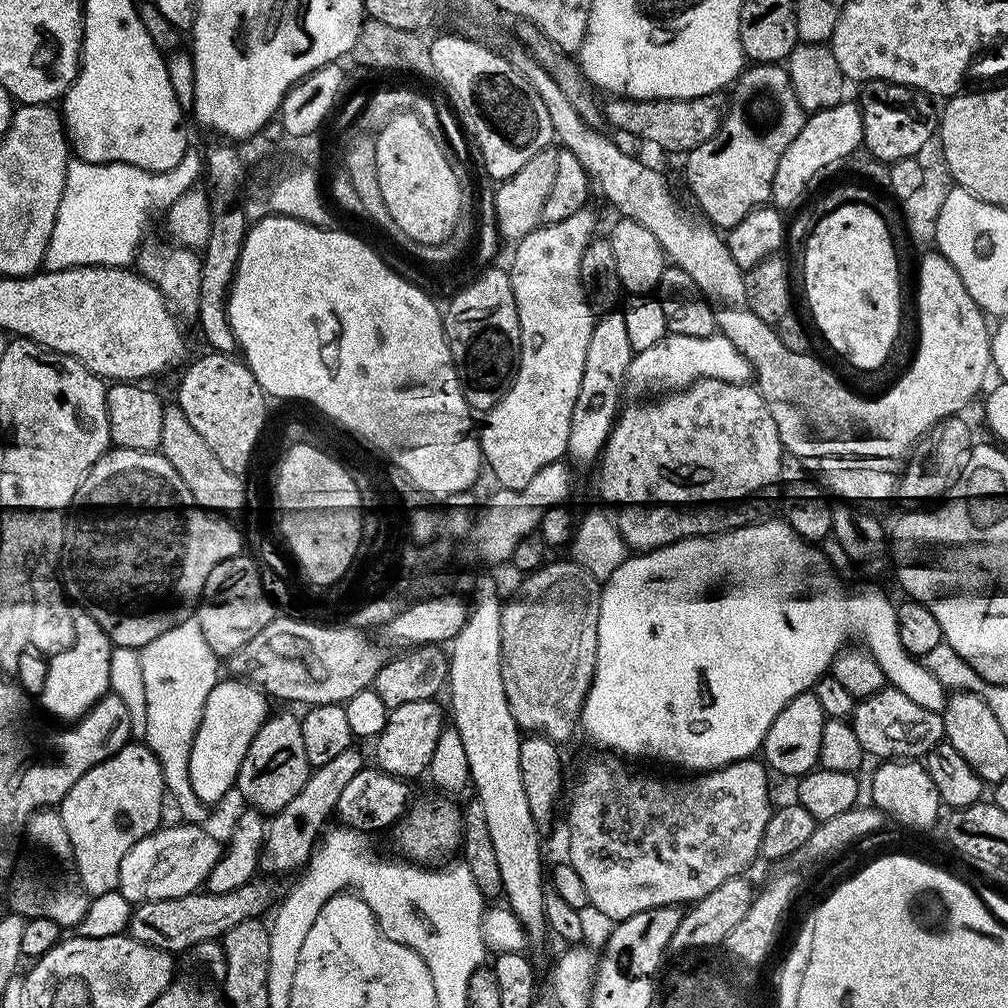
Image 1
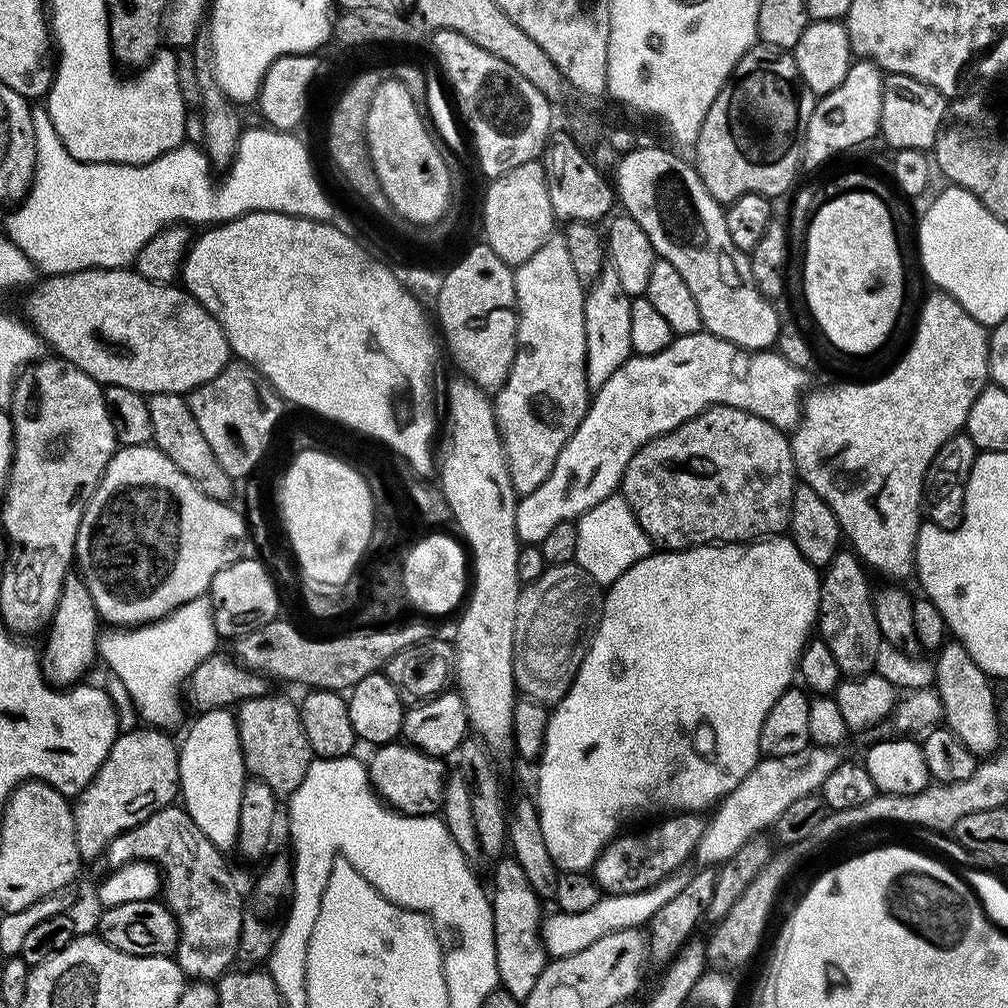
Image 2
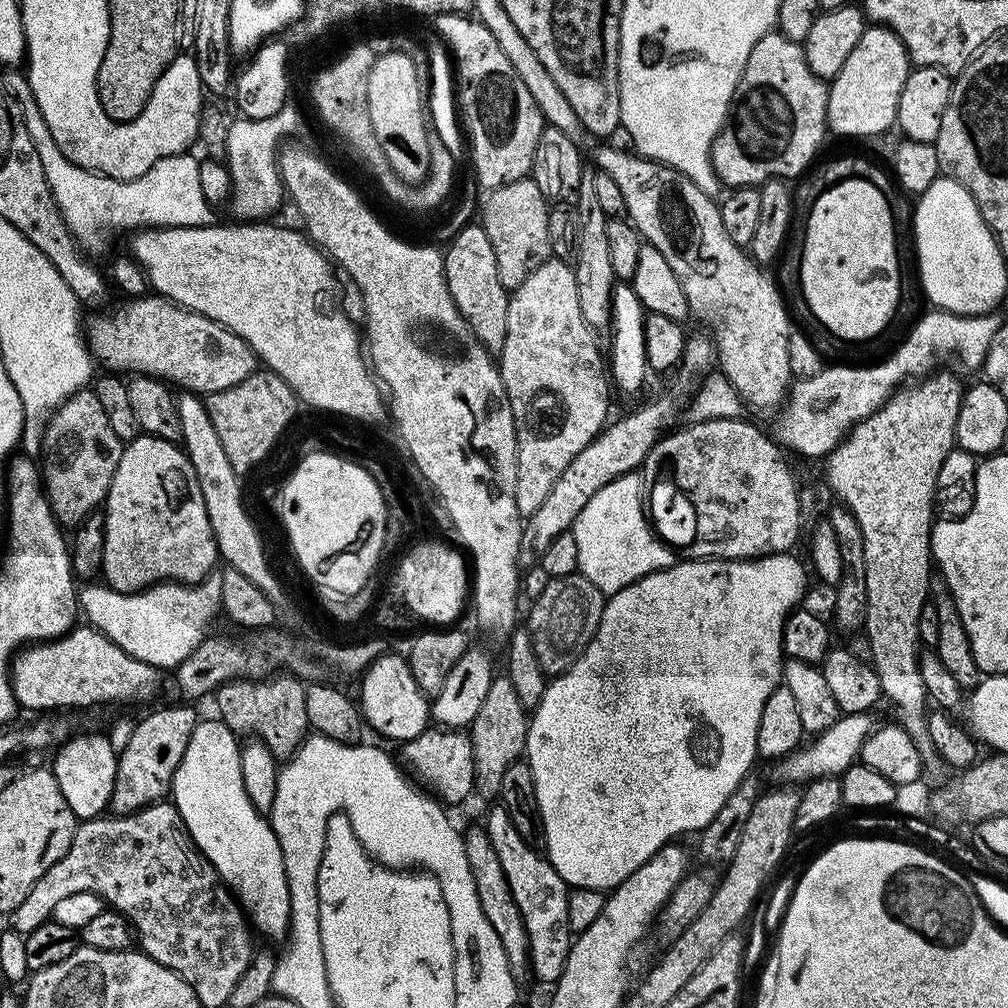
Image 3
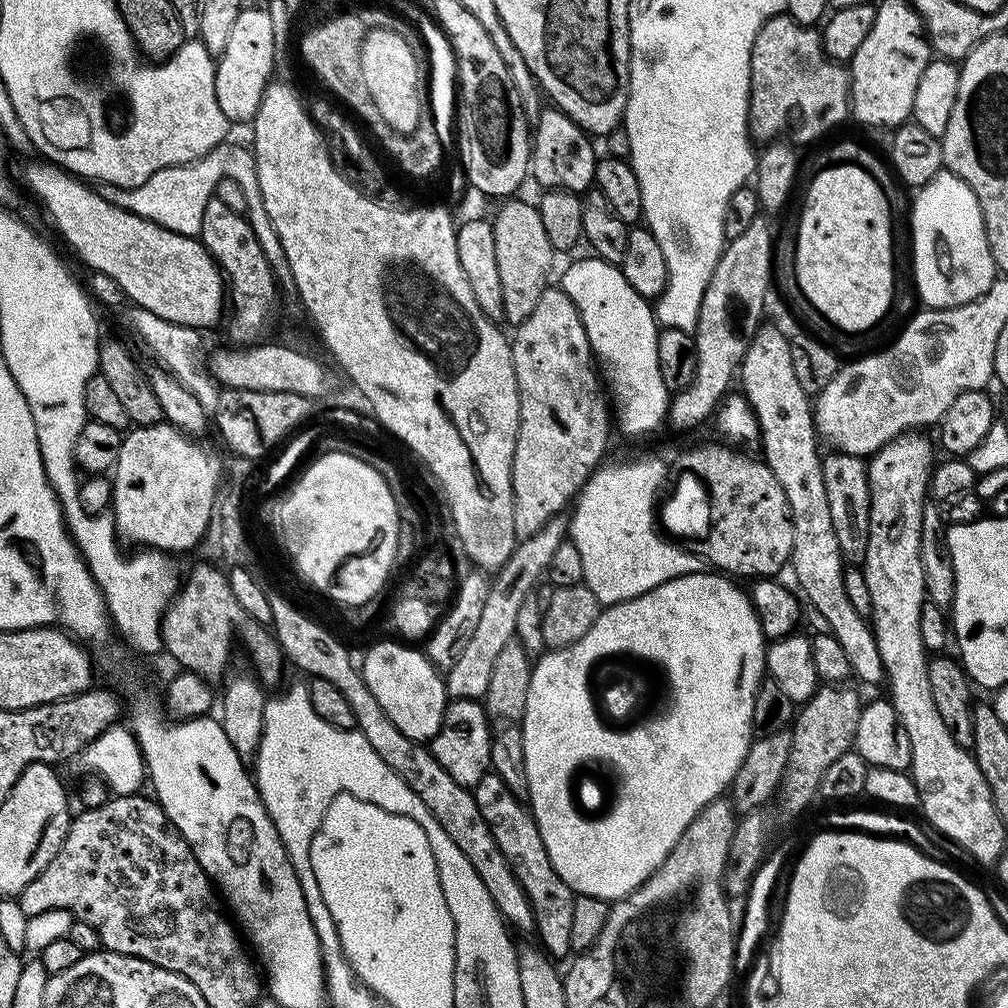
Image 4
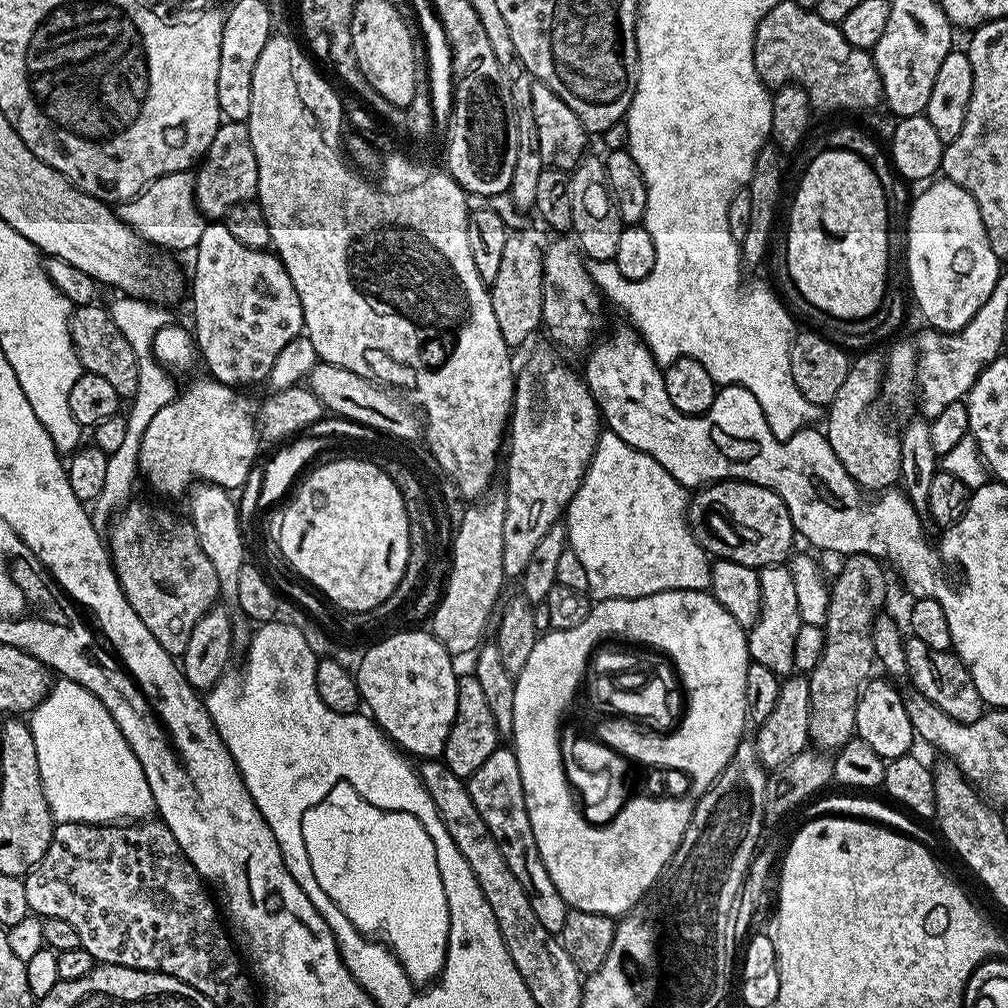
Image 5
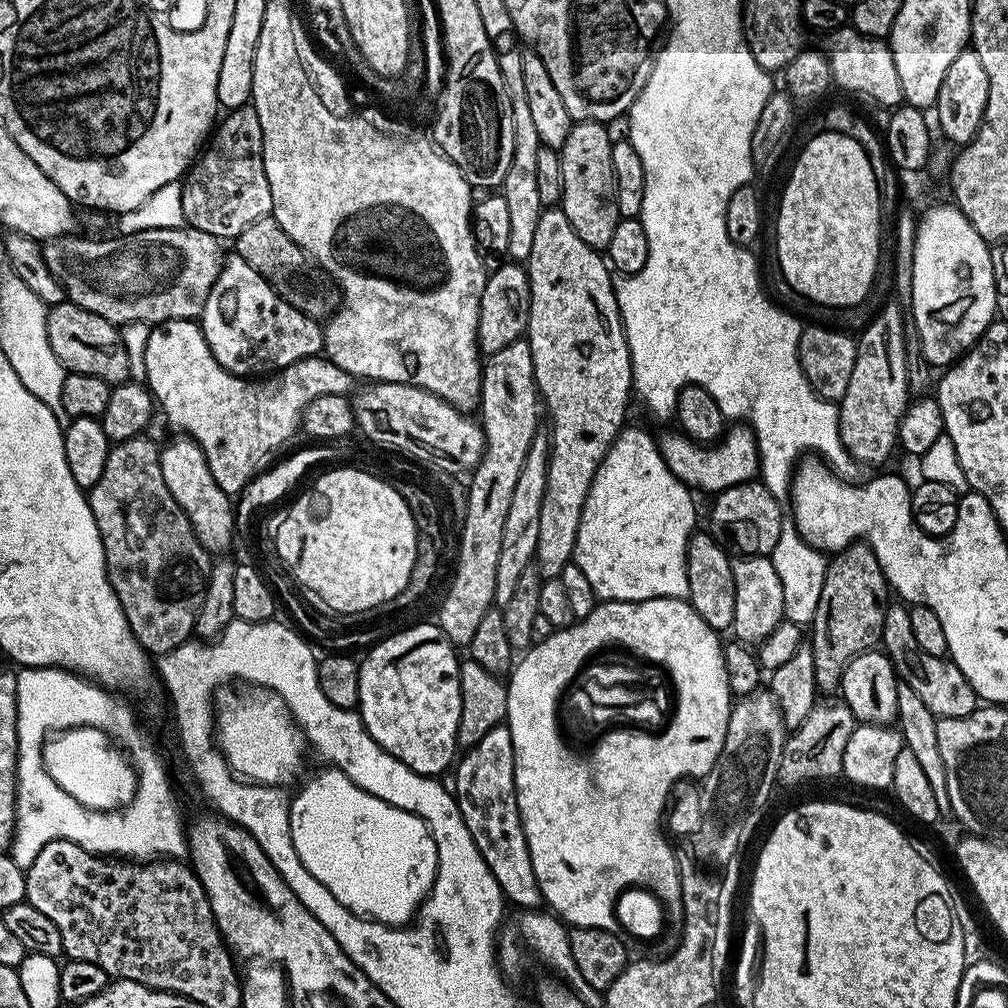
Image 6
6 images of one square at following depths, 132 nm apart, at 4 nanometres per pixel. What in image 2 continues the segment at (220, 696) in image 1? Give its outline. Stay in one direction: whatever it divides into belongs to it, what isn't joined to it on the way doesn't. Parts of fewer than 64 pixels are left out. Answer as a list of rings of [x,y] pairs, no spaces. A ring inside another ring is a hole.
[[[219,708],[218,710],[210,710],[209,712],[201,712],[195,717],[197,720],[192,725],[187,725],[188,733],[184,736],[184,744],[179,745],[180,749],[180,796],[182,797],[182,807],[188,816],[198,826],[198,830],[202,830],[202,834],[206,834],[206,838],[210,838],[210,842],[214,842],[214,846],[221,850],[230,850],[236,848],[236,835],[238,834],[238,805],[242,802],[242,790],[246,779],[246,769],[244,759],[242,758],[242,746],[238,738],[238,726],[236,725],[235,715],[228,708]]]

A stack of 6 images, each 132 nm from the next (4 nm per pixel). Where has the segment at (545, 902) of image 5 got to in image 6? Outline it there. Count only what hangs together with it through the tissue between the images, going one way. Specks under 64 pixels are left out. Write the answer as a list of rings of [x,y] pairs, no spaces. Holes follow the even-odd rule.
[[[507,723],[494,726],[494,730],[490,730],[490,734],[484,735],[482,742],[478,742],[472,748],[467,749],[455,761],[455,772],[456,788],[454,787],[454,795],[458,802],[458,810],[462,810],[466,830],[470,830],[470,838],[474,838],[474,846],[478,846],[478,854],[482,854],[486,866],[490,866],[490,874],[494,874],[498,886],[504,892],[505,901],[509,905],[516,904],[512,906],[520,910],[539,909],[542,904],[542,897],[538,878],[534,878],[534,862],[530,862],[530,848],[526,846],[526,834],[518,810],[516,763],[512,749],[512,735]]]

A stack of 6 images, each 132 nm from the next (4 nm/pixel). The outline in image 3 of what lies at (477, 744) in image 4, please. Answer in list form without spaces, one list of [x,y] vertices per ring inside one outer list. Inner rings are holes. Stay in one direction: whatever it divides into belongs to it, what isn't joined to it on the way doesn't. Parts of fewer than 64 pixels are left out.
[[[429,726],[422,730],[422,734],[418,734],[418,738],[403,741],[401,748],[404,749],[401,750],[399,759],[402,761],[403,767],[417,781],[425,780],[432,787],[431,795],[437,801],[443,802],[445,805],[460,804],[468,795],[470,797],[473,795],[476,787],[474,750],[471,735],[467,731],[459,728]]]

